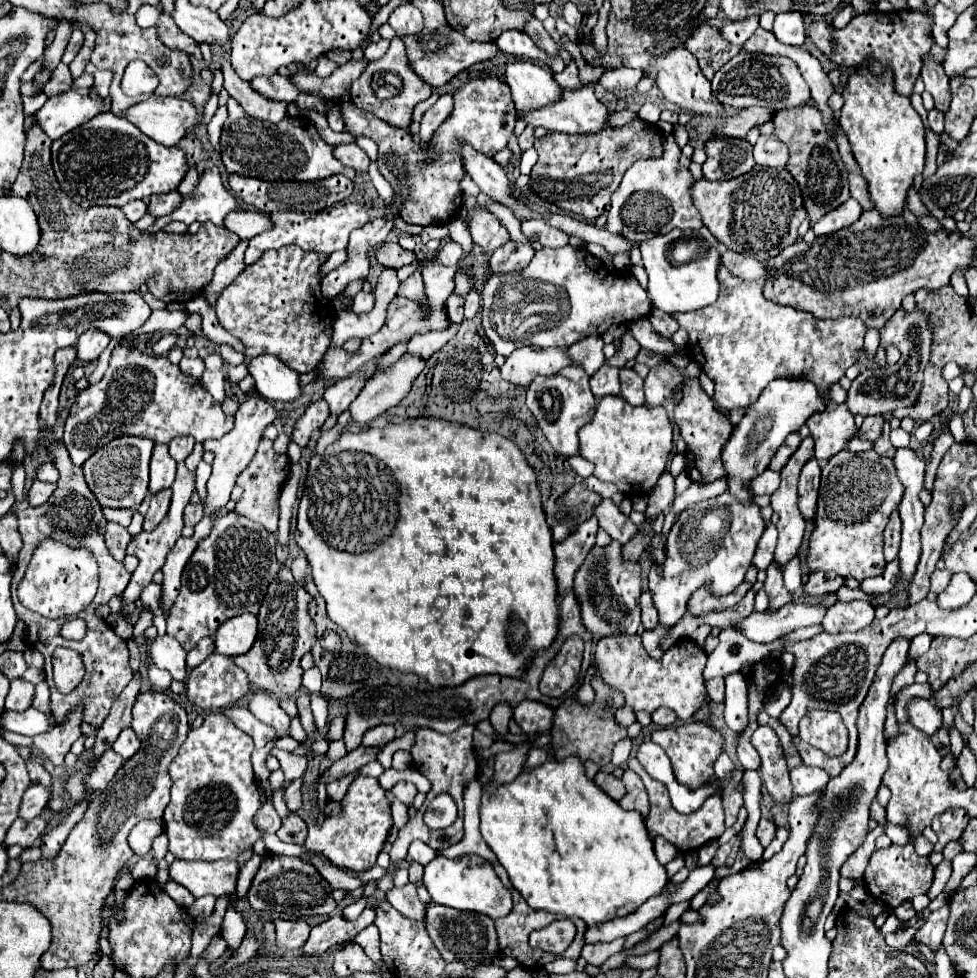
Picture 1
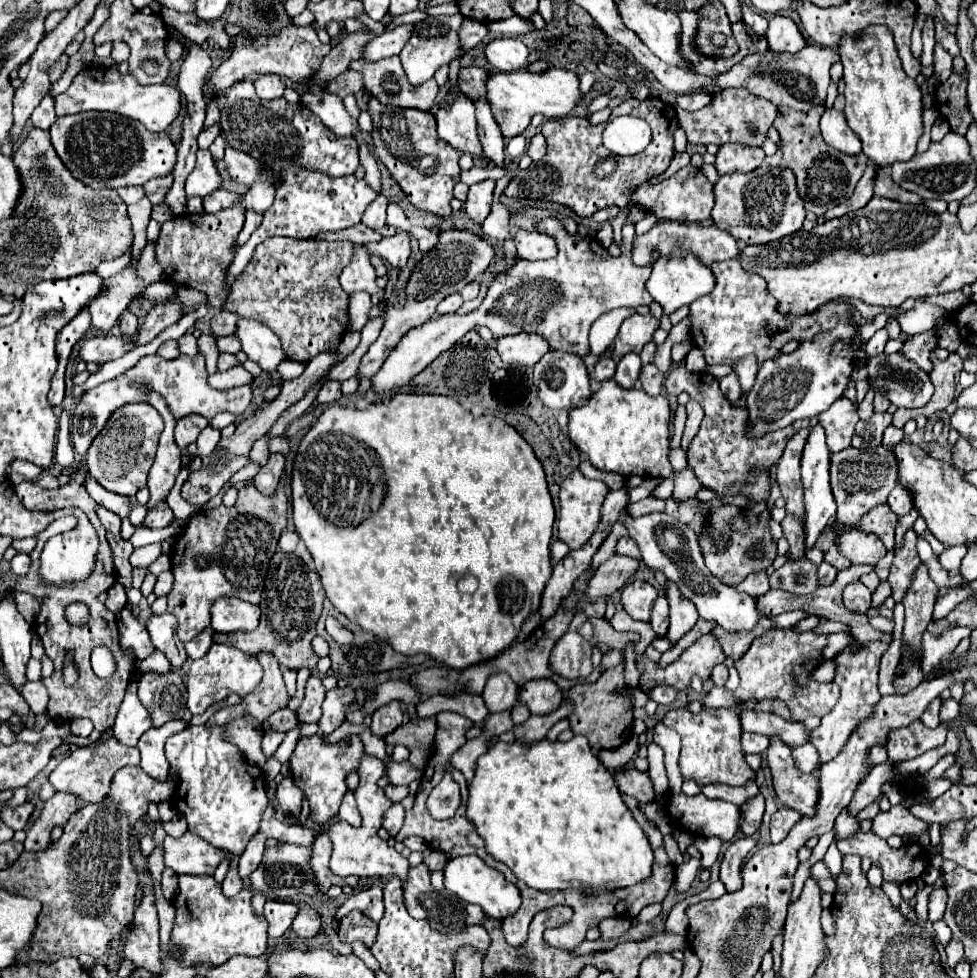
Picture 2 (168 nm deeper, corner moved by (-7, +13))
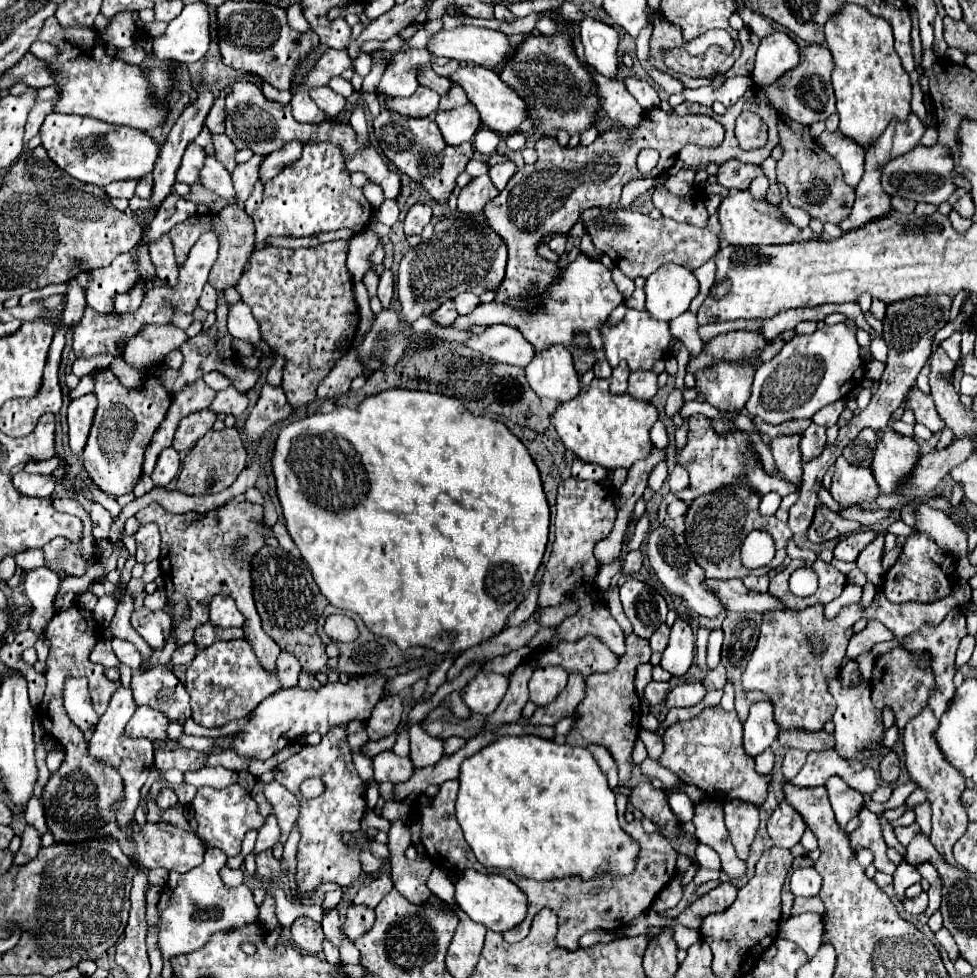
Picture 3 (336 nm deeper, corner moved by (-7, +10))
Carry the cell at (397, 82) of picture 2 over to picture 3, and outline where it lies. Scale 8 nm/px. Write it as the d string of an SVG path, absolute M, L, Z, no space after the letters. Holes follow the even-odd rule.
M419 86L417 92L409 98L389 100L387 108L407 118L425 118L437 110L437 104L439 104L439 94L435 94L431 88Z

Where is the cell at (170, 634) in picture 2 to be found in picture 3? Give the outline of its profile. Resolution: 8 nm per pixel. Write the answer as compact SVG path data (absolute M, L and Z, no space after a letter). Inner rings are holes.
M147 608L133 610L131 624L137 630L137 634L153 648L163 648L165 638L171 632L171 620L163 610L157 610L157 612Z

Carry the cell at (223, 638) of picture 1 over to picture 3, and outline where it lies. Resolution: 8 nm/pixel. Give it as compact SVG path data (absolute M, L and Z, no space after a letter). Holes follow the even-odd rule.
M215 596L215 600L211 600L211 624L221 626L221 628L231 628L243 626L243 614L239 614L235 600L231 600L231 596Z

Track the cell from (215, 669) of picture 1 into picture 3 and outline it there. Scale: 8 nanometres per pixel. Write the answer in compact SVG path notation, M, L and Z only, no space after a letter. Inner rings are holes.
M243 638L231 642L215 642L199 650L187 668L185 688L191 696L191 718L205 728L221 728L231 720L239 720L251 714L261 700L281 688L281 682L277 674L267 672L259 664L251 644Z

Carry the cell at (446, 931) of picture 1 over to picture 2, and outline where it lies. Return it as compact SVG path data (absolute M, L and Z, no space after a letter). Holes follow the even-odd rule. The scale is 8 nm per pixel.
M425 865L411 867L407 885L403 887L403 895L405 895L405 905L407 905L407 911L411 913L411 917L429 921L431 927L439 933L459 933L469 925L483 925L483 921L487 919L487 915L483 915L479 905L459 901L459 897L455 897L451 891L445 891L445 889L435 891L429 883L429 871Z

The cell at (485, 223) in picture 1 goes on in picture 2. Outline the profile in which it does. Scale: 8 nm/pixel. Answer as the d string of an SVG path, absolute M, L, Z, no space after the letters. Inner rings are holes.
M485 179L481 183L475 183L469 187L469 195L465 201L465 211L475 223L483 223L487 215L491 213L491 199L493 199L495 181Z

